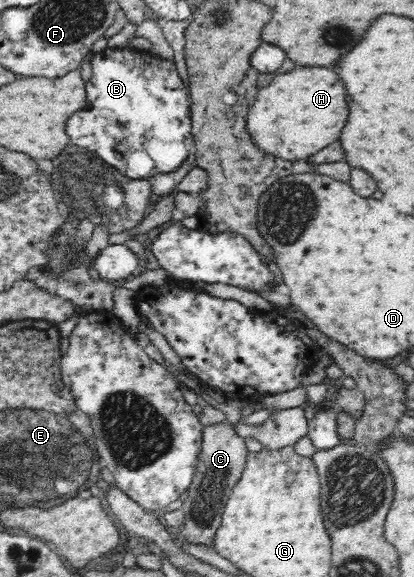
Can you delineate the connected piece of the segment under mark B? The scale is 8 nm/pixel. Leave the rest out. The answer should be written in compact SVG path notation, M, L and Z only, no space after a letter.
M107 47L102 49L102 51L92 52L92 76L86 84L86 103L82 109L78 109L76 113L66 121L66 134L68 134L69 143L72 145L80 145L80 147L85 150L96 151L96 154L102 156L104 160L110 163L112 169L116 168L124 174L126 177L132 179L150 179L153 175L158 175L159 173L172 173L176 171L188 155L194 152L195 143L193 141L193 135L191 132L191 113L190 113L190 104L191 99L189 96L189 87L185 86L185 83L182 82L178 71L176 70L175 61L168 61L167 59L162 59L154 52L144 52L136 51L129 47L124 48L111 48Z

